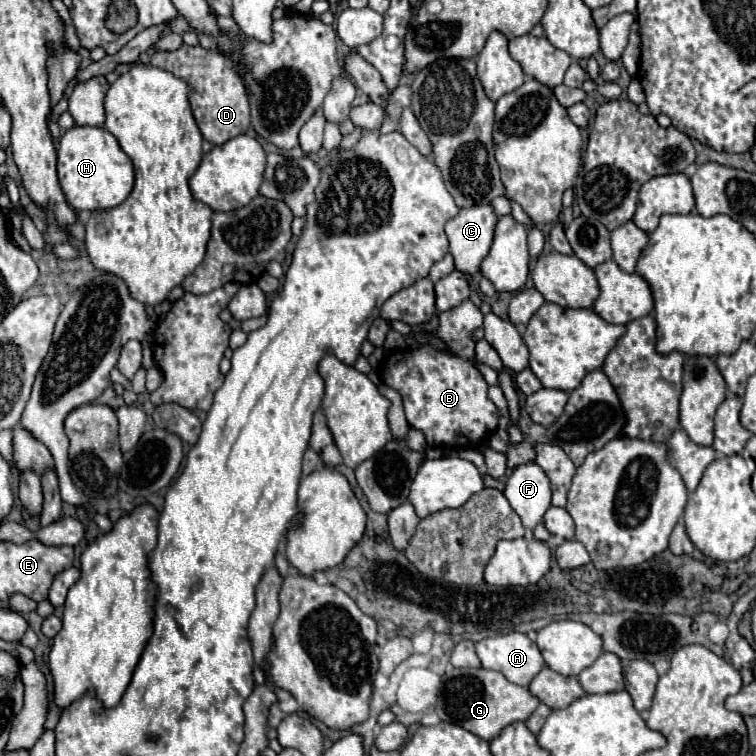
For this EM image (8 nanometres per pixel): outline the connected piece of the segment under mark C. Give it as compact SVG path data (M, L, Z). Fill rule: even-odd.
M491 204L463 208L455 218L445 224L447 238L451 242L451 254L455 268L463 274L479 270L485 254L489 254L497 214Z

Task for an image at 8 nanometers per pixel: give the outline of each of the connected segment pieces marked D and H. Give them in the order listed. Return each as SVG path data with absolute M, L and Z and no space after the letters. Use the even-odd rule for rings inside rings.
M183 44L175 52L157 52L151 56L151 64L163 70L173 72L175 76L183 78L191 86L191 108L197 120L197 126L205 140L219 146L225 144L229 138L245 134L251 126L249 118L249 102L247 90L241 76L225 62L225 56L213 50L205 50L201 46L187 46Z
M73 126L59 140L57 148L57 176L59 186L71 208L77 212L109 210L119 206L133 190L133 164L129 156L121 150L117 138L105 128L93 126Z

